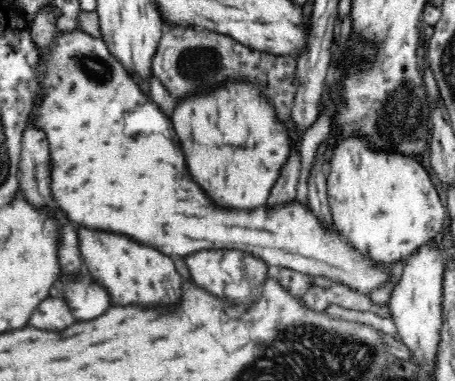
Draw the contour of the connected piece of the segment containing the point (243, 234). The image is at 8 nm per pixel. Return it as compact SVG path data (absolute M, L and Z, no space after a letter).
M72 31L72 33L62 33L56 37L56 43L54 47L51 47L47 54L40 54L38 56L35 65L35 74L38 82L38 89L35 97L38 97L40 103L33 103L33 111L31 112L31 119L33 119L33 125L42 129L48 137L48 143L50 143L50 159L52 159L52 195L54 199L58 201L60 209L68 215L68 219L72 219L74 223L82 225L82 227L88 227L88 229L100 229L100 231L112 231L112 233L120 233L120 235L128 235L130 239L134 241L140 241L148 247L158 247L158 251L162 251L164 255L188 255L188 253L194 253L194 251L200 250L224 250L224 249L238 249L242 251L248 251L254 256L264 260L268 264L272 271L277 268L288 268L300 273L304 273L313 279L316 275L327 277L336 284L342 284L356 290L362 294L367 294L372 289L376 289L382 283L390 279L390 267L387 267L385 263L377 263L373 259L369 259L368 256L364 257L356 248L352 248L338 232L337 229L330 225L330 227L322 227L322 224L316 219L314 212L311 208L306 209L304 205L296 199L292 199L290 203L278 203L274 207L269 205L260 205L256 209L225 209L225 207L218 207L206 194L202 191L202 188L191 178L190 172L187 170L184 159L183 151L179 139L176 135L172 139L152 139L148 135L142 135L142 139L134 139L136 135L128 135L126 133L126 127L124 127L124 107L126 107L126 113L130 109L136 109L140 107L151 97L144 93L138 86L136 80L130 76L125 70L125 67L109 52L106 44L101 39L96 39L92 35L88 35L80 31Z

